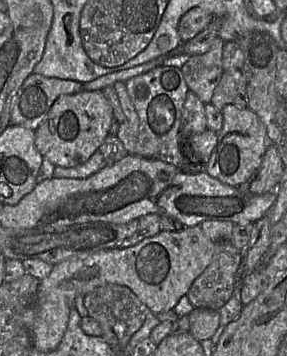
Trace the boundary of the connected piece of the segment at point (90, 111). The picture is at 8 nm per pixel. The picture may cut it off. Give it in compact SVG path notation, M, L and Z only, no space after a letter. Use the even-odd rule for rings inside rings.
M85 90L60 96L35 130L35 146L55 166L75 167L99 150L113 121L113 109L102 90Z

